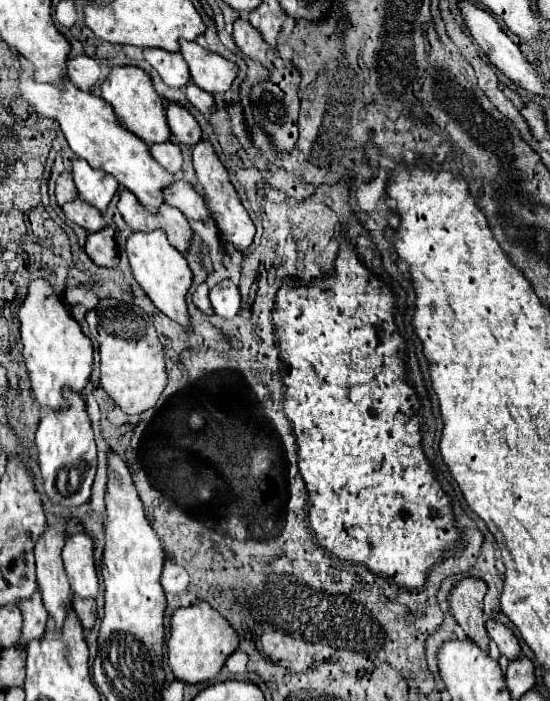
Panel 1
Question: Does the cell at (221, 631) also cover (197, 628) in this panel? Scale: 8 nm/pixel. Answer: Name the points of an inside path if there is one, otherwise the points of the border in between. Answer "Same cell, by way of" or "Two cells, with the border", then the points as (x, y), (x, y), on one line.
Same cell, by way of (209, 628)

